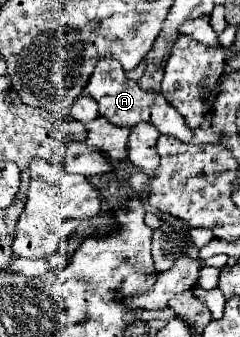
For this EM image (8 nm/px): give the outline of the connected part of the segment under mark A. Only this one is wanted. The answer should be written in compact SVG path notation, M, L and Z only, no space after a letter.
M100 59L94 67L94 73L90 75L82 95L88 95L92 99L96 99L98 107L100 107L100 115L106 117L110 123L114 125L124 125L124 127L132 127L140 121L152 123L160 133L168 133L174 135L176 139L184 141L184 143L218 143L220 133L212 131L212 129L196 129L190 131L184 125L184 117L180 117L180 113L158 93L158 91L150 91L150 89L142 89L136 81L126 79L124 69L118 61L114 59Z

